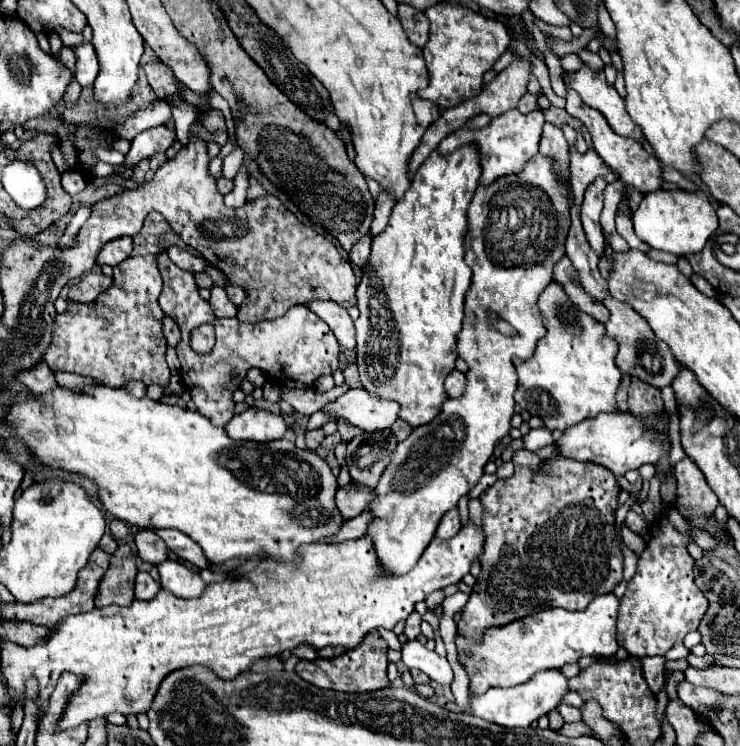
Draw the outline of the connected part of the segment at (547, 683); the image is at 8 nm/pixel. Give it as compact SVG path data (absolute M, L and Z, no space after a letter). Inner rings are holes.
M549 669L545 673L537 673L537 677L533 677L533 681L527 681L525 685L515 685L507 689L501 687L487 689L487 693L471 699L471 709L473 715L507 729L529 727L533 721L547 715L551 709L557 709L565 693L567 693L567 677L561 673L561 669Z

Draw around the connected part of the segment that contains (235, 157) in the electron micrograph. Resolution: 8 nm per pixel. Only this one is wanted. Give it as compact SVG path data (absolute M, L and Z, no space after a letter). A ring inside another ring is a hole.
M240 145L227 155L223 160L222 175L226 179L233 179L238 173L240 166L243 163L244 151Z

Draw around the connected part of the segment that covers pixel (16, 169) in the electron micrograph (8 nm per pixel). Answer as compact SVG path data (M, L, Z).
M13 161L3 169L3 187L21 209L35 209L47 197L41 173L23 161Z

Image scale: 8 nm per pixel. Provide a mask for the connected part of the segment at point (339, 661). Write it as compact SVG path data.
M371 631L365 635L365 641L357 645L357 649L349 649L339 657L333 659L321 659L315 661L299 661L295 671L301 679L333 691L349 691L349 693L365 693L365 691L377 691L389 687L387 679L387 643L379 637L377 631Z

